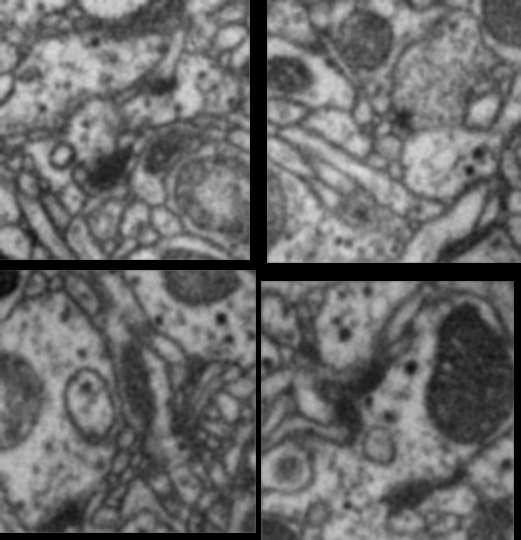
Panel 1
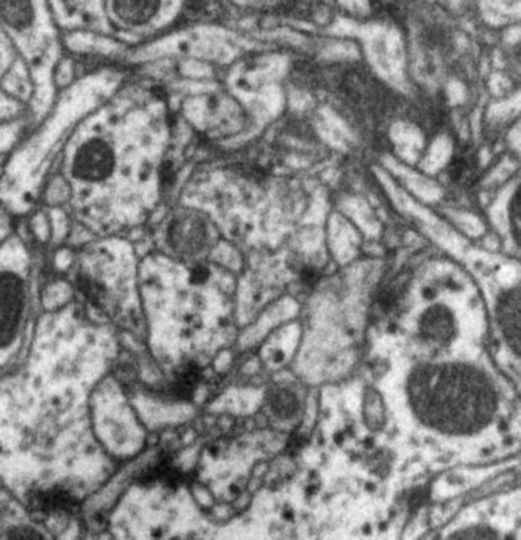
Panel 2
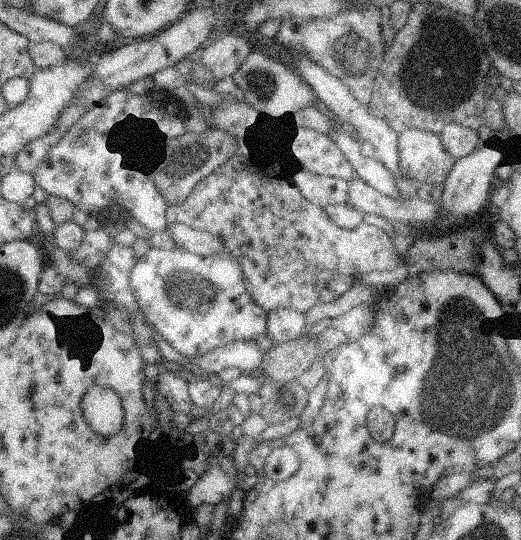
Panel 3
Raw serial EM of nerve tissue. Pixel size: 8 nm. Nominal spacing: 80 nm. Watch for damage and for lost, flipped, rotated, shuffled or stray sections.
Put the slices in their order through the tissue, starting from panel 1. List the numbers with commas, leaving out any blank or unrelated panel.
1, 3, 2

